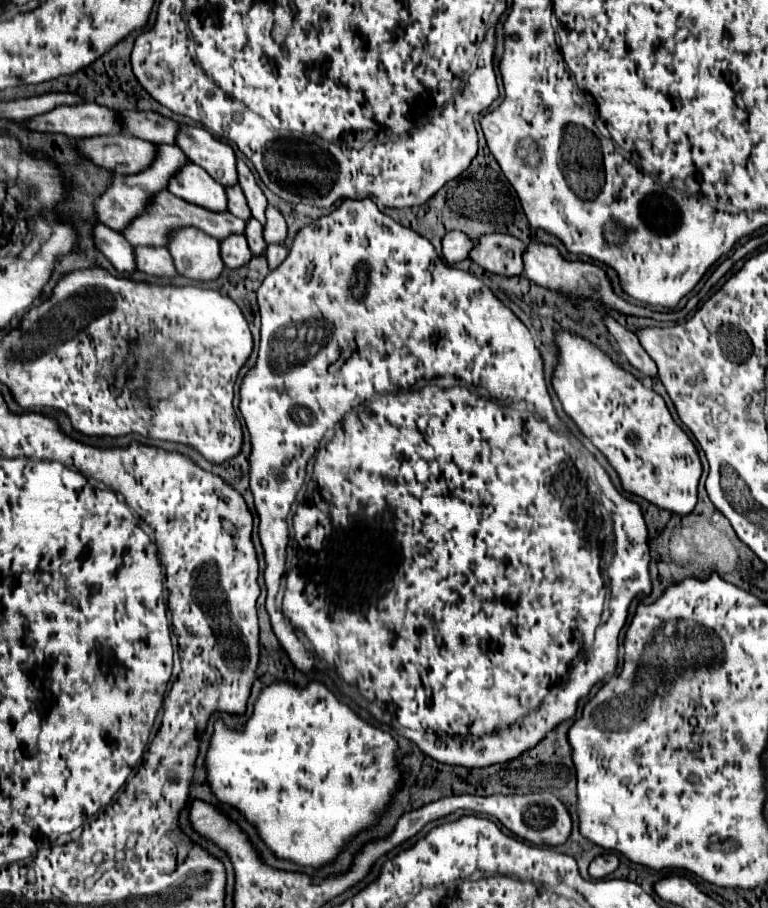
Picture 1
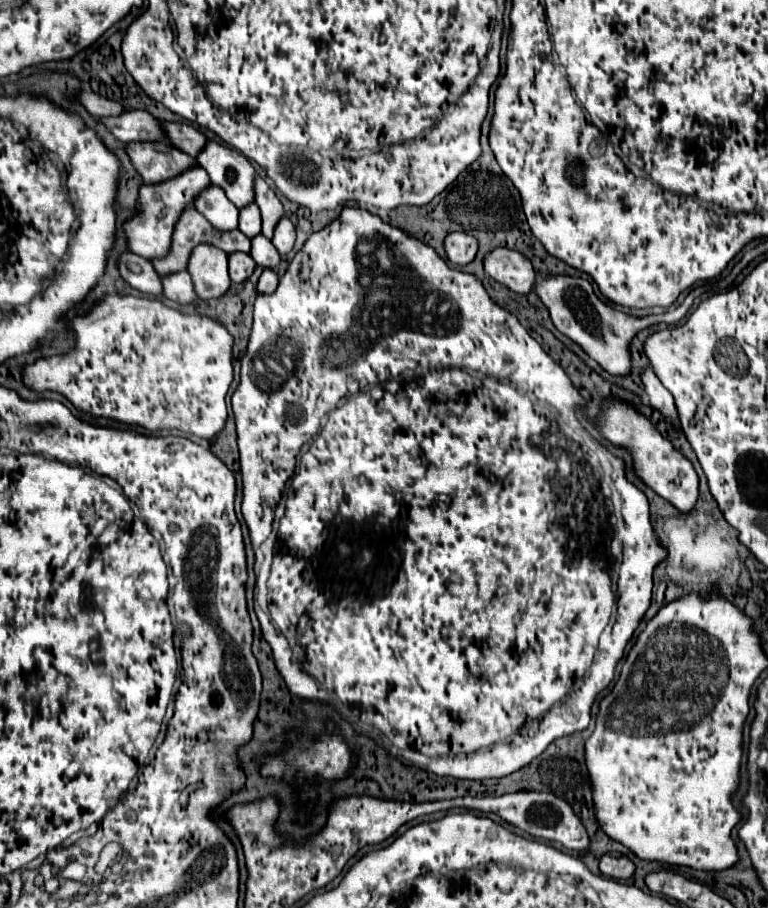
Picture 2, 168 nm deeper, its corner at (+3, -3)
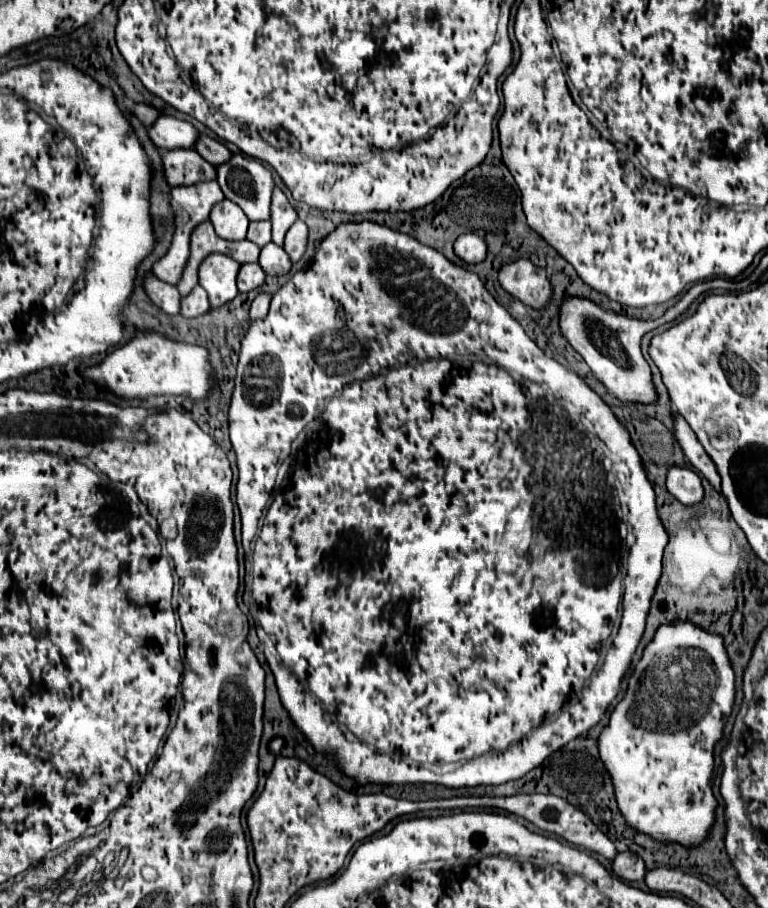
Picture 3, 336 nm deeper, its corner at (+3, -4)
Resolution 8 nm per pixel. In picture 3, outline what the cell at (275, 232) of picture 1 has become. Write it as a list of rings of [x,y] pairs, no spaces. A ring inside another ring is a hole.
[[[297,220],[297,222],[289,228],[289,232],[287,232],[283,248],[285,248],[285,252],[289,254],[291,262],[297,262],[297,260],[303,256],[305,246],[307,246],[307,226],[305,226],[301,220]]]

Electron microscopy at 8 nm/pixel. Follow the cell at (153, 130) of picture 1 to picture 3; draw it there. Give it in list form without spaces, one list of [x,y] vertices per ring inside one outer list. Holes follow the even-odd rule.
[[[201,134],[193,146],[209,164],[217,166],[217,164],[223,164],[227,158],[231,158],[231,152],[227,150],[225,144],[221,144],[219,140],[213,140],[205,134]]]

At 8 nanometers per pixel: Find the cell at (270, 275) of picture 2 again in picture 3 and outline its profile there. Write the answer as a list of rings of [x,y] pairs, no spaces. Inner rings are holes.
[[[267,292],[257,294],[257,298],[255,298],[253,304],[251,304],[251,320],[263,318],[263,316],[267,314],[267,310],[269,310],[269,300],[271,300],[271,296],[269,296]]]

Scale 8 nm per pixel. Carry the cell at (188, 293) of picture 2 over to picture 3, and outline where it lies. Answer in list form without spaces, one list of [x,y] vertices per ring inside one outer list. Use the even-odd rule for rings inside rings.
[[[195,286],[191,290],[191,294],[183,296],[181,298],[181,314],[185,318],[195,318],[195,316],[201,316],[203,312],[207,312],[211,306],[209,306],[209,300],[207,300],[207,292],[201,288],[201,286]]]

